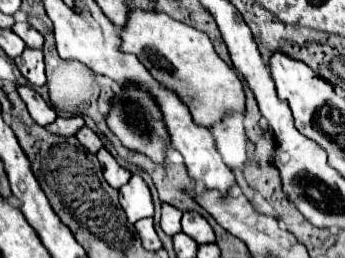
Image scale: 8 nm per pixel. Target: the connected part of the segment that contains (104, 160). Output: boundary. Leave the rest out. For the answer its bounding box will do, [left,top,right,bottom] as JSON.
[97,147,131,189]

